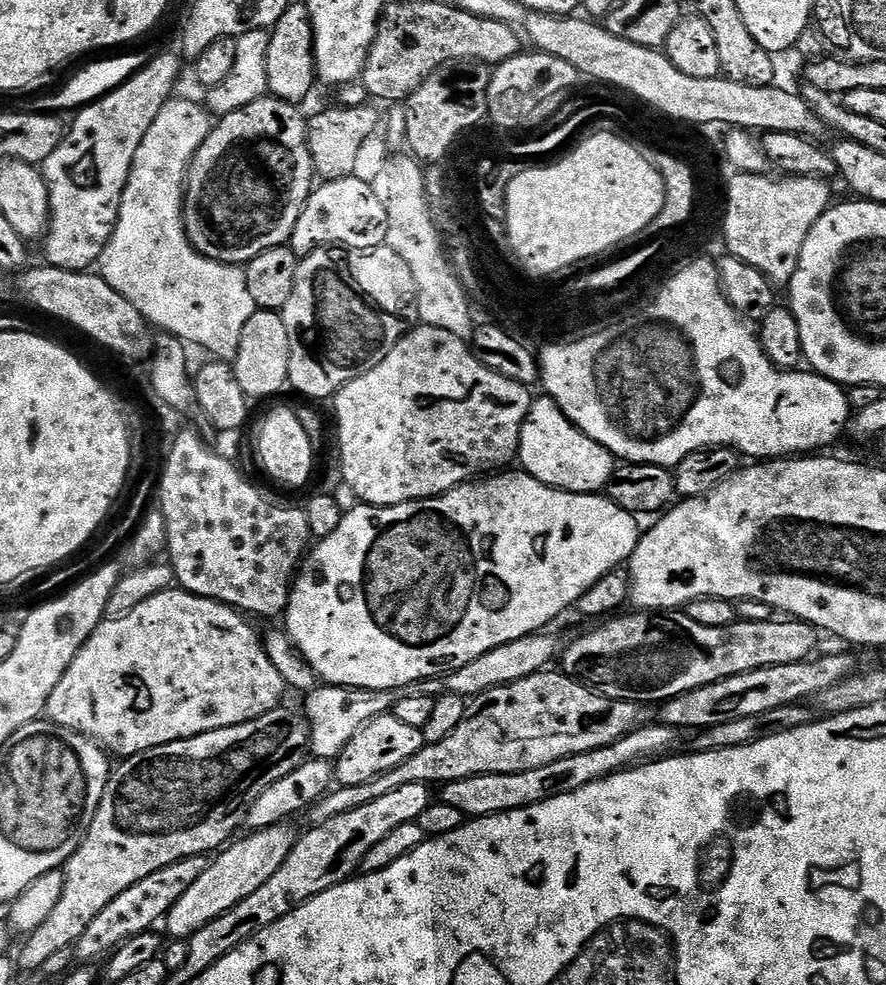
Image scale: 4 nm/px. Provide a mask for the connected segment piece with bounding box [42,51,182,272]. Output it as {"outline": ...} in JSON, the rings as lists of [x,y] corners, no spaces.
{"outline":[[[175,51],[164,52],[161,56],[149,59],[139,72],[133,74],[119,88],[85,104],[75,113],[76,121],[65,131],[64,140],[46,158],[42,165],[44,181],[48,184],[48,226],[42,237],[44,256],[53,268],[65,268],[71,272],[82,272],[91,269],[97,263],[116,225],[118,210],[122,202],[122,194],[126,190],[126,182],[130,178],[130,170],[134,162],[134,154],[138,154],[138,146],[142,146],[142,138],[146,138],[146,130],[158,118],[158,110],[173,95],[176,79],[180,76],[182,60]]]}

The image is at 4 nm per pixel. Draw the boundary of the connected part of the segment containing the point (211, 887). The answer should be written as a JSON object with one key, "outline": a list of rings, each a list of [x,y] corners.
{"outline":[[[285,822],[257,832],[249,831],[244,834],[248,836],[241,835],[223,850],[217,851],[208,868],[202,870],[198,882],[194,882],[194,886],[190,886],[190,890],[186,890],[186,894],[182,894],[182,898],[178,898],[178,902],[174,902],[174,906],[168,911],[167,935],[173,940],[187,940],[189,936],[202,930],[206,922],[218,918],[218,914],[226,914],[230,906],[238,906],[242,898],[250,898],[254,890],[260,889],[268,879],[274,878],[278,866],[286,862],[298,839],[298,832],[290,825],[291,823]]]}

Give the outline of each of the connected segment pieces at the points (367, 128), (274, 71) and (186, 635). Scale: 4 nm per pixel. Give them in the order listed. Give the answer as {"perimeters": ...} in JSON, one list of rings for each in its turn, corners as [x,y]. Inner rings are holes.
{"perimeters":[[[[371,103],[353,108],[331,107],[317,116],[309,115],[306,120],[312,171],[321,181],[341,180],[353,175],[357,171],[356,163],[364,152],[364,143],[375,134],[376,127],[382,124],[382,116],[372,109]]],[[[302,2],[289,3],[288,9],[278,18],[278,22],[271,28],[266,46],[266,82],[268,92],[277,100],[284,100],[288,104],[303,105],[303,100],[312,92],[312,87],[317,87],[316,59],[314,58],[314,32],[310,22],[308,7]]],[[[173,586],[167,588],[165,592],[154,594],[154,598],[146,598],[142,606],[134,606],[130,614],[101,620],[100,625],[93,630],[92,637],[74,654],[74,662],[70,662],[66,674],[62,674],[62,682],[54,686],[54,694],[50,694],[48,699],[47,719],[72,732],[81,732],[89,740],[95,740],[105,752],[113,757],[127,758],[163,744],[194,738],[198,734],[206,734],[210,730],[218,730],[226,726],[238,726],[242,722],[250,722],[255,716],[270,714],[270,710],[281,707],[283,700],[280,699],[283,698],[284,692],[286,693],[286,685],[282,674],[278,674],[274,662],[270,662],[266,654],[261,633],[259,631],[256,633],[256,628],[251,623],[255,624],[245,613],[230,605],[205,596],[195,596],[192,592],[185,592],[179,586]]]]}

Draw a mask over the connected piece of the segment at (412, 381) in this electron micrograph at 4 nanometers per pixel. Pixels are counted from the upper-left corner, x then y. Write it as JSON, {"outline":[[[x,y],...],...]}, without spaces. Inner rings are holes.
{"outline":[[[429,324],[417,326],[407,332],[402,339],[366,374],[354,378],[349,384],[343,384],[334,397],[336,403],[336,432],[340,435],[340,468],[344,471],[343,483],[354,490],[357,501],[373,504],[379,508],[389,508],[402,502],[411,500],[429,500],[431,496],[441,496],[451,488],[460,484],[467,484],[485,474],[496,474],[507,469],[508,464],[517,459],[520,451],[520,431],[524,425],[526,414],[530,410],[534,399],[529,385],[520,384],[516,380],[504,377],[495,370],[488,368],[476,357],[475,351],[470,347],[469,341],[462,336],[450,334],[450,330],[435,328]]]}

